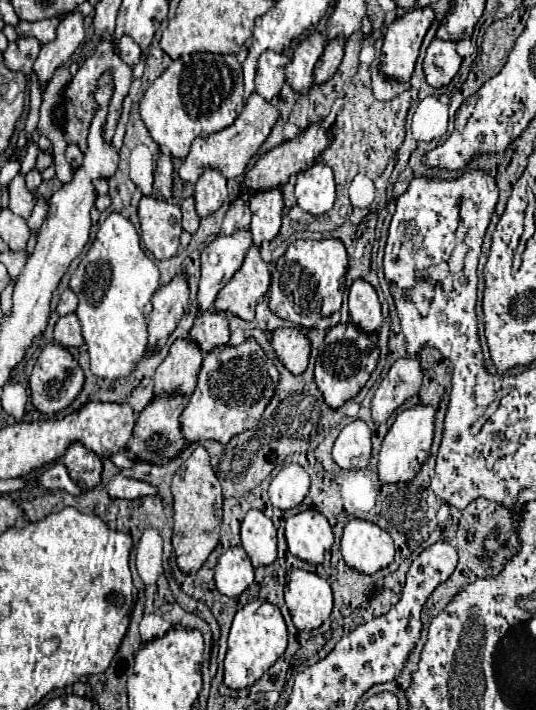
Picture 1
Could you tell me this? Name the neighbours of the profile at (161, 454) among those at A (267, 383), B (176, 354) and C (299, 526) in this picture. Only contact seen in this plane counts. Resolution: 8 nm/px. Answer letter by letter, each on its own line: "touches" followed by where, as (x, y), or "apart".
A: touches (179, 422)
B: touches (173, 396)
C: apart

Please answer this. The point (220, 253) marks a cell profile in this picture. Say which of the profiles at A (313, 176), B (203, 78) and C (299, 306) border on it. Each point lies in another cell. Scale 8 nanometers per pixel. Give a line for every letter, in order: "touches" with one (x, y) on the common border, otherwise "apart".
A: apart
B: apart
C: apart

